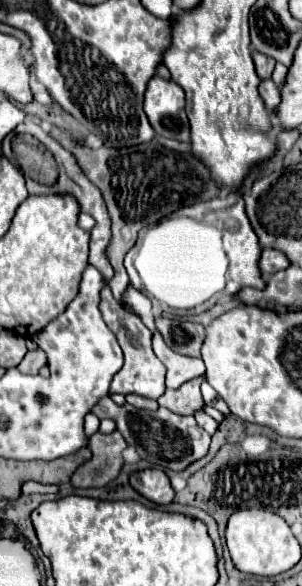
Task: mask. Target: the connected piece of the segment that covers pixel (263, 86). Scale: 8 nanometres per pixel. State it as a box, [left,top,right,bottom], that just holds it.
[260,79,280,119]

